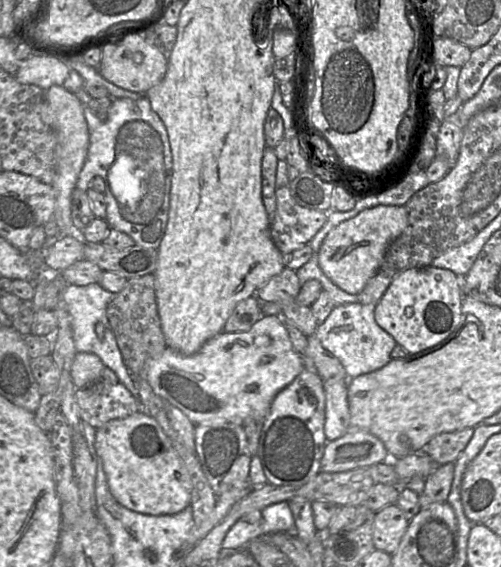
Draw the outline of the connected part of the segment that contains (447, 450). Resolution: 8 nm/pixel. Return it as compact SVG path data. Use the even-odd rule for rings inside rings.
M474 428L444 432L434 436L421 450L438 464L454 462L473 435Z

